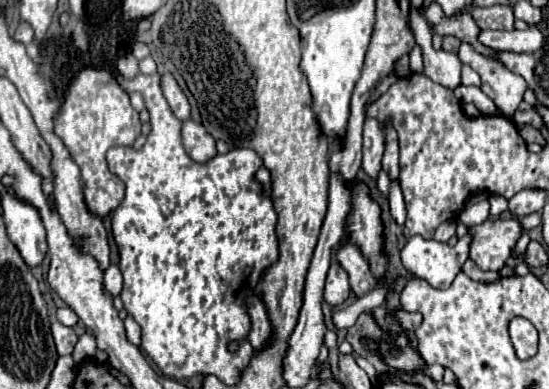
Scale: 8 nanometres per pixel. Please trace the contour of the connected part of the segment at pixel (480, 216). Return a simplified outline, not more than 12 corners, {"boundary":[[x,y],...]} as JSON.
{"boundary":[[488,200],[464,208],[458,220],[476,226],[488,220]]}

